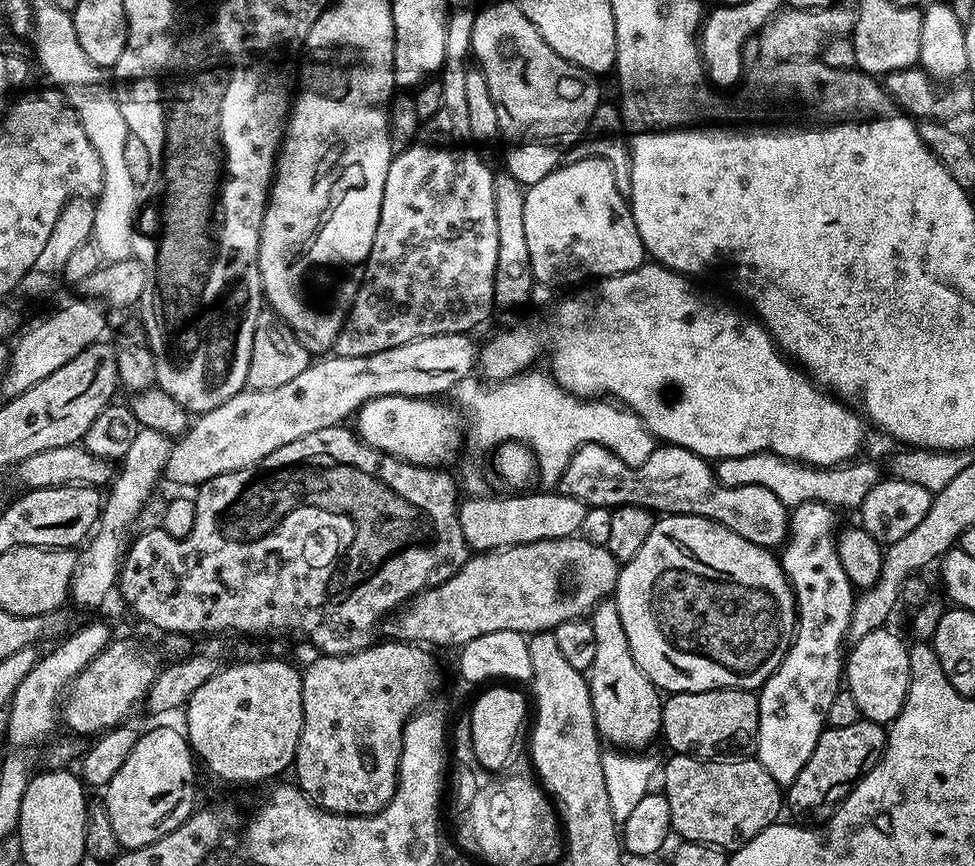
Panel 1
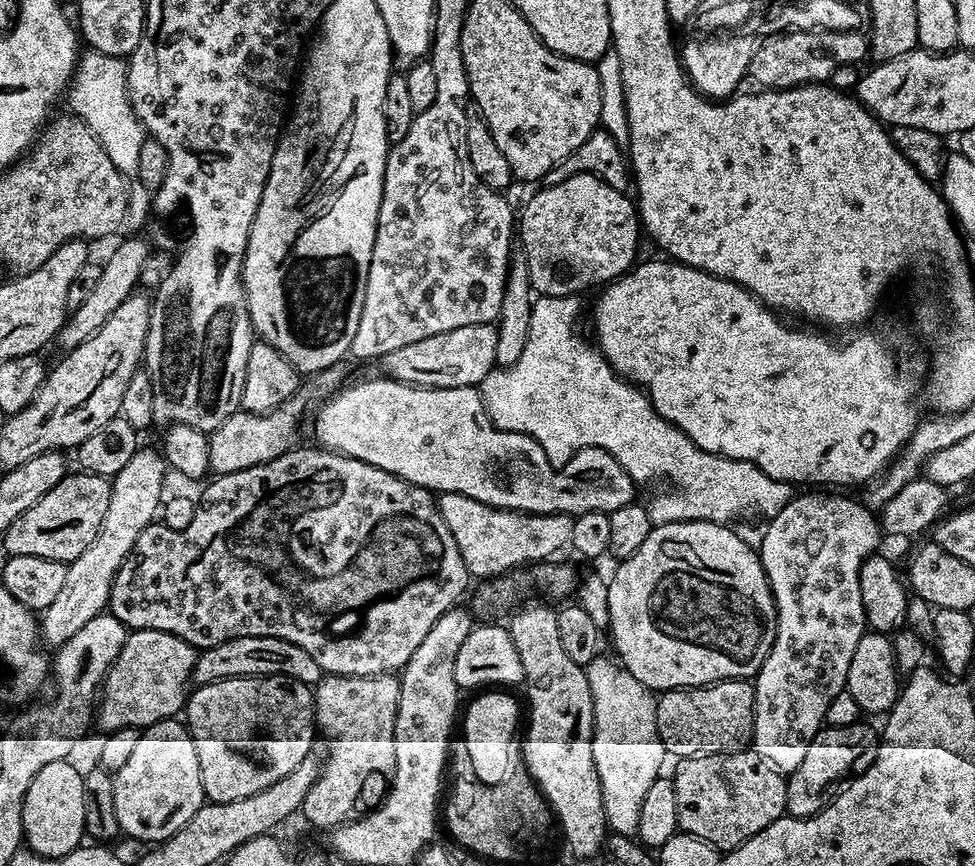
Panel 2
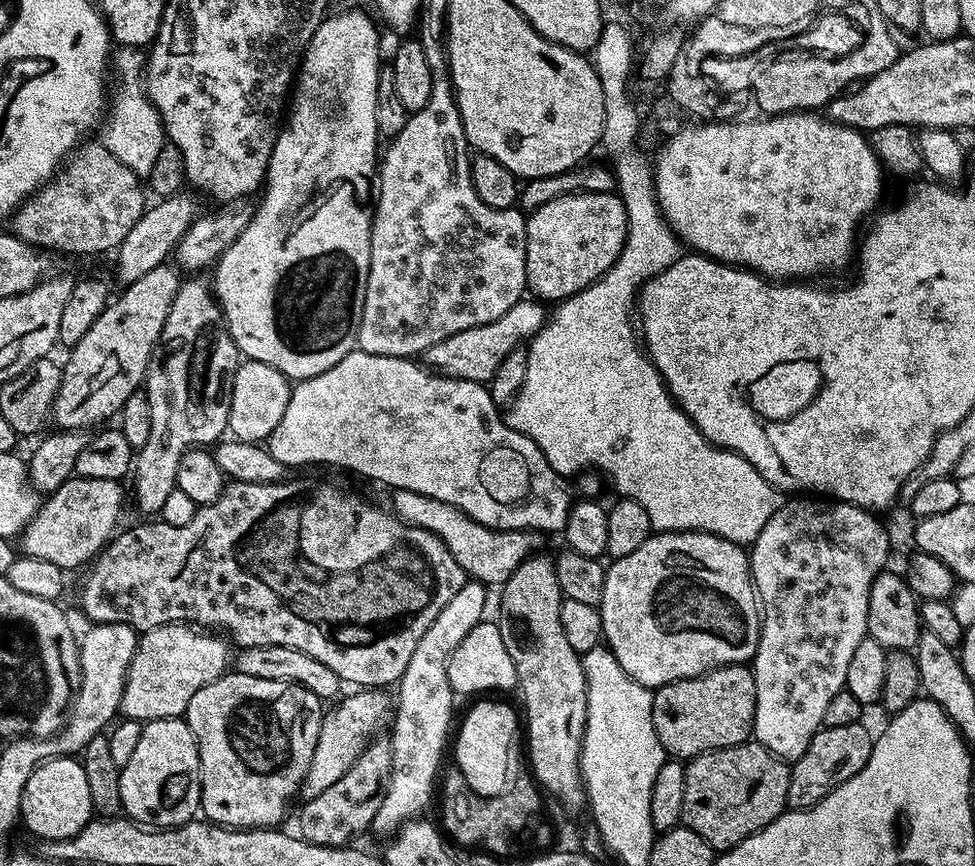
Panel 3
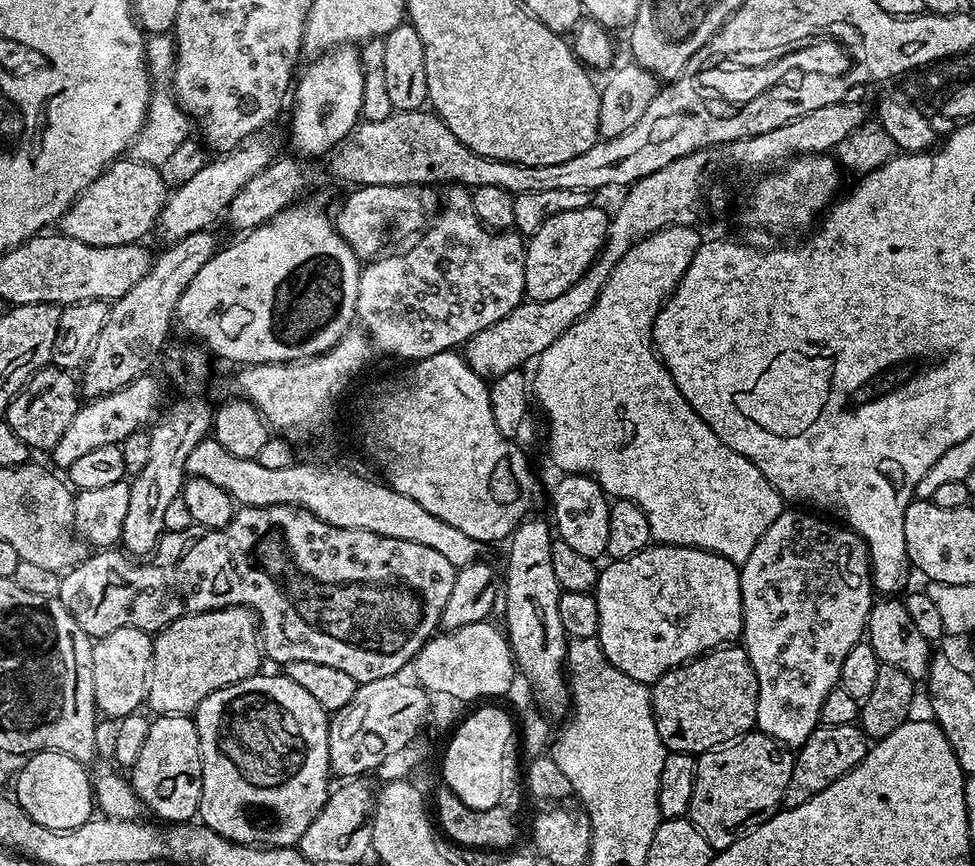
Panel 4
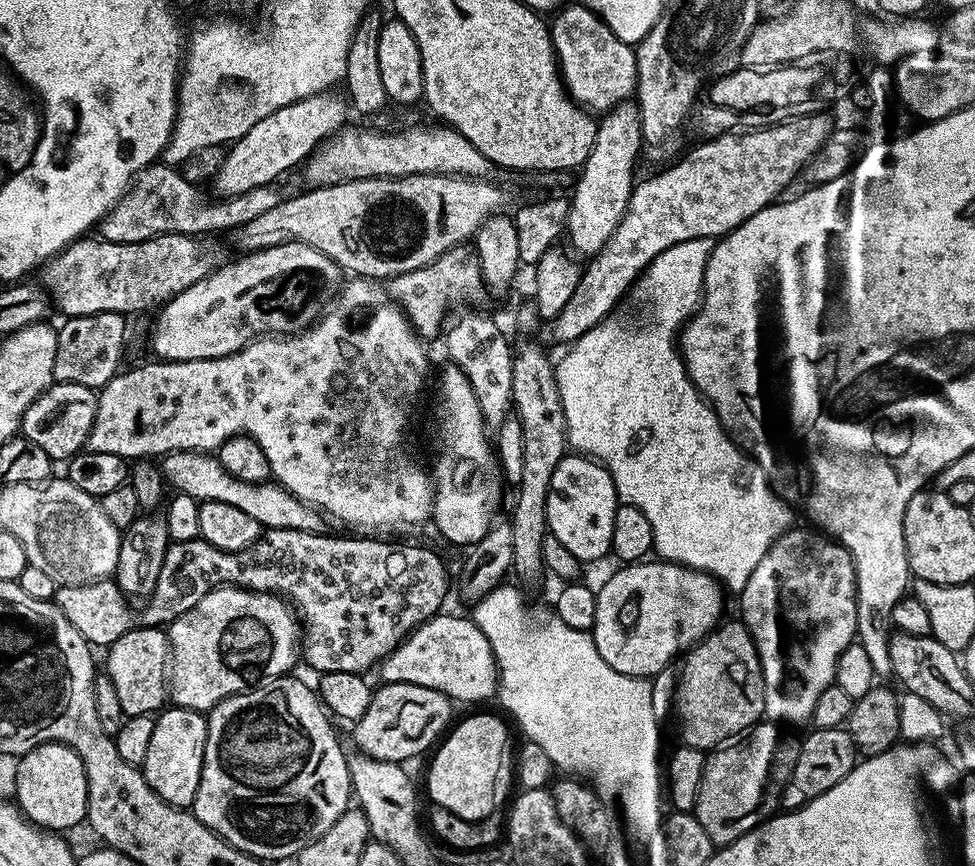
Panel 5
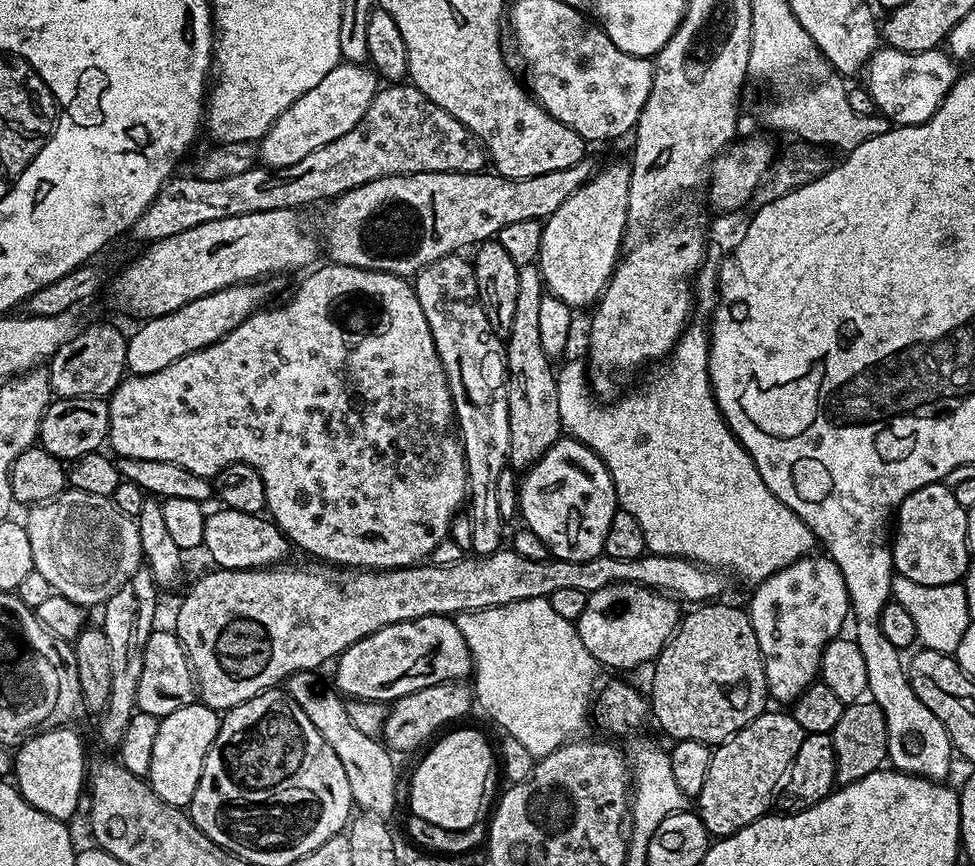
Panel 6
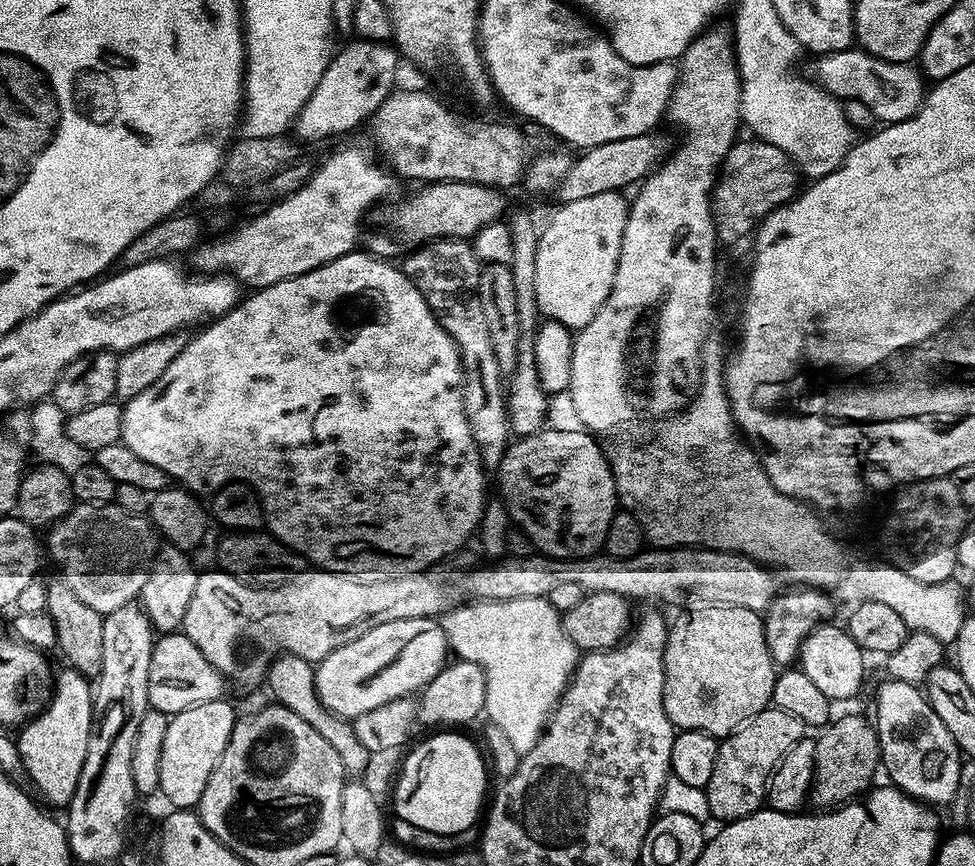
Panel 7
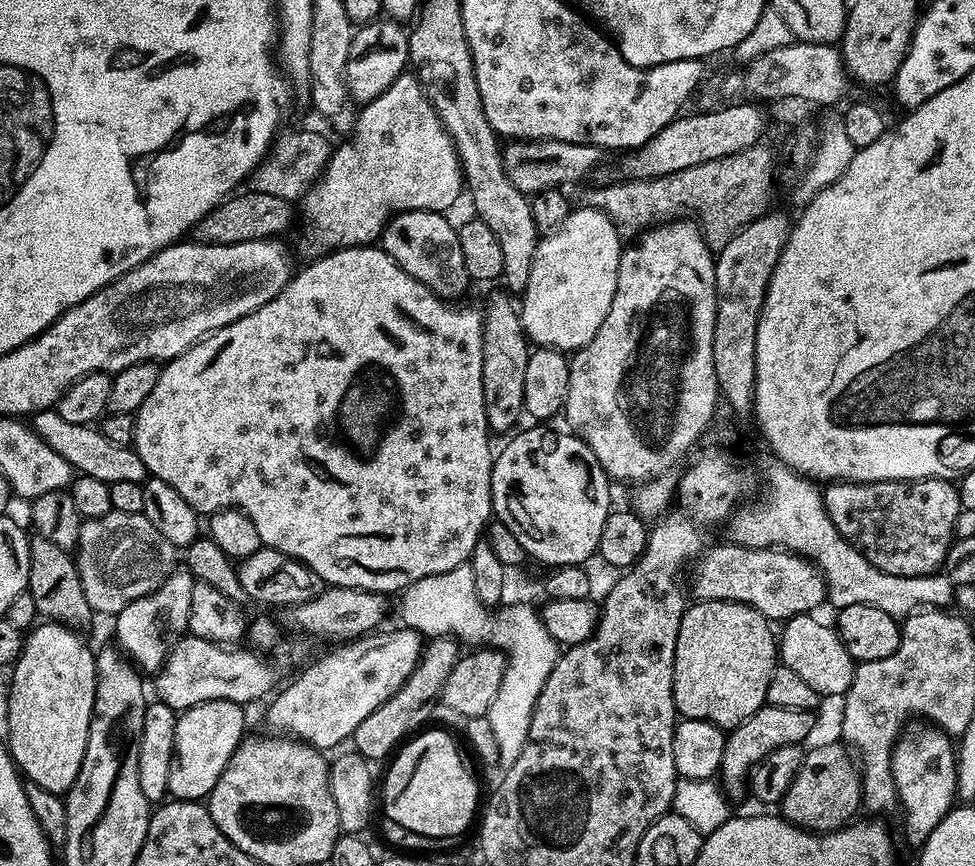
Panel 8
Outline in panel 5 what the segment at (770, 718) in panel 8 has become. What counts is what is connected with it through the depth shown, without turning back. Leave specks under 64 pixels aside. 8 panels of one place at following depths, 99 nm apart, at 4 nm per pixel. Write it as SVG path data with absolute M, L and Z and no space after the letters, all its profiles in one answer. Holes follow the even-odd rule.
M761 722L751 729L743 738L713 751L704 761L704 773L698 790L698 802L694 809L696 820L706 830L713 845L733 844L747 832L759 828L765 820L777 811L776 803L792 779L798 751L797 741L783 736L781 725L775 722Z

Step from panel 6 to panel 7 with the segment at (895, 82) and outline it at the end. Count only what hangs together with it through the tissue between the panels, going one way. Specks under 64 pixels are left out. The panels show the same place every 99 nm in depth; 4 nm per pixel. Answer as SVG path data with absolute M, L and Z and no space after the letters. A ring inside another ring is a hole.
M856 46L841 52L829 52L817 60L820 61L816 64L815 79L820 87L841 101L857 100L858 103L865 104L881 120L881 125L900 124L903 120L909 120L925 103L925 77L921 69L911 63L892 63L872 56Z

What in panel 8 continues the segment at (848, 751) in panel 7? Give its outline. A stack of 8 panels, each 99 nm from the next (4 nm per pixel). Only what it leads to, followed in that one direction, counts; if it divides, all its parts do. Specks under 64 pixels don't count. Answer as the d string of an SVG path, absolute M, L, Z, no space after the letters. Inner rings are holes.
M843 743L825 746L809 750L805 753L802 763L799 766L798 774L790 789L783 796L780 803L780 812L783 819L790 821L797 828L805 828L811 832L835 832L851 823L857 810L863 805L861 794L861 782L859 767L846 752L847 747Z

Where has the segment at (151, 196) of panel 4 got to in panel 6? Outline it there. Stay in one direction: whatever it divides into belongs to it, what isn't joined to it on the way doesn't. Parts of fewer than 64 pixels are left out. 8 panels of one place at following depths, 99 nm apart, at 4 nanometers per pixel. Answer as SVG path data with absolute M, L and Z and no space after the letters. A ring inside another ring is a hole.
M392 82L379 89L365 116L349 133L307 154L306 158L294 165L275 170L254 166L234 178L217 180L200 180L195 174L177 175L165 183L160 193L152 199L150 207L136 219L134 233L136 232L137 238L144 240L143 242L151 242L188 230L202 222L218 222L222 218L234 218L266 210L300 210L303 209L303 204L312 204L315 200L331 201L343 192L362 186L366 182L374 182L383 176L409 176L415 172L482 172L486 168L484 155L486 149L479 137L454 114L432 102L411 82Z

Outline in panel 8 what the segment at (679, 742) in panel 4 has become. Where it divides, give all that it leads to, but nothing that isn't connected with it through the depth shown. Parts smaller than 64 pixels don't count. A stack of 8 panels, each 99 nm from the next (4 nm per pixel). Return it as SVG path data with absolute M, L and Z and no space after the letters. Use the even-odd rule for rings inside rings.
M701 600L684 609L682 626L674 650L674 702L676 711L685 720L705 720L719 728L737 728L750 714L766 704L766 686L778 663L778 636L768 617L748 604L733 600Z

